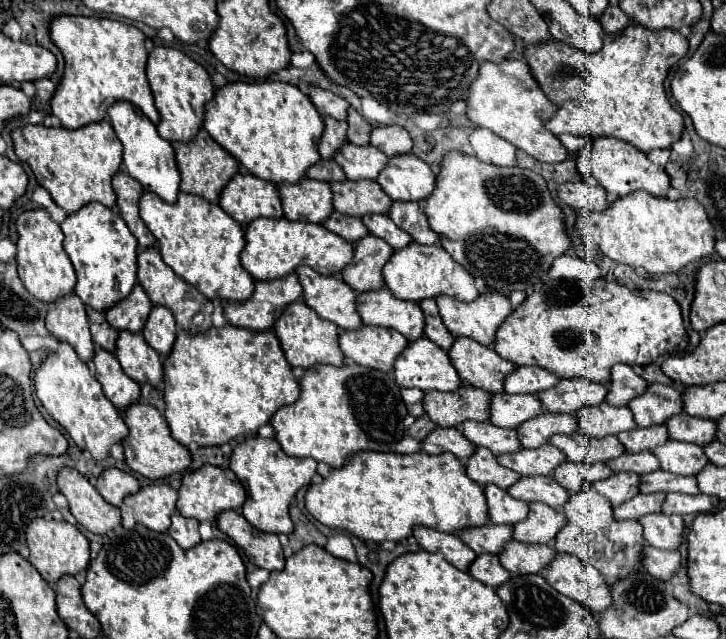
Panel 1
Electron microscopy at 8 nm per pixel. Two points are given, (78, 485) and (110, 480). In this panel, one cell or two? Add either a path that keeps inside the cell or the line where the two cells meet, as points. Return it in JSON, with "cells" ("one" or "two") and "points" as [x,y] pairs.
{"cells":"two","points":[[95,486],[98,489],[100,496],[102,496],[102,498],[104,498],[106,502],[109,502],[111,505],[119,507]]}

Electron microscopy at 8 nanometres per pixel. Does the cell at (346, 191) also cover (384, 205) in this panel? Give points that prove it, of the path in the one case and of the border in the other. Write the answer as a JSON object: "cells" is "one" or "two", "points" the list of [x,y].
{"cells":"one","points":[[348,185],[373,203]]}

